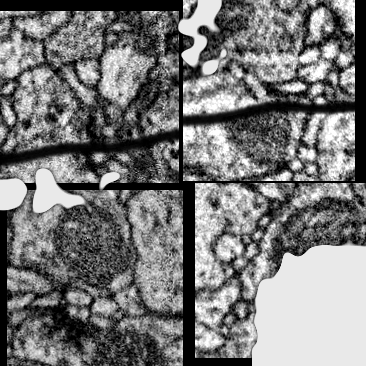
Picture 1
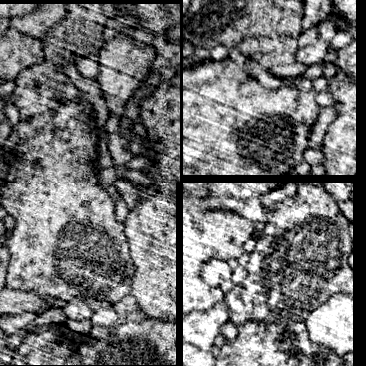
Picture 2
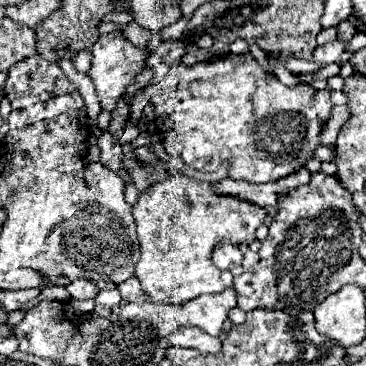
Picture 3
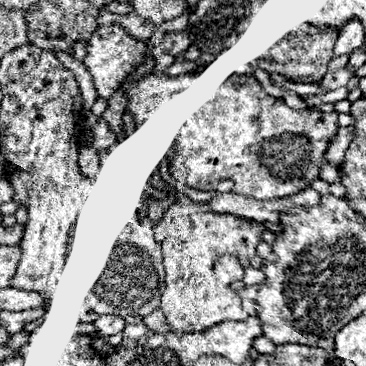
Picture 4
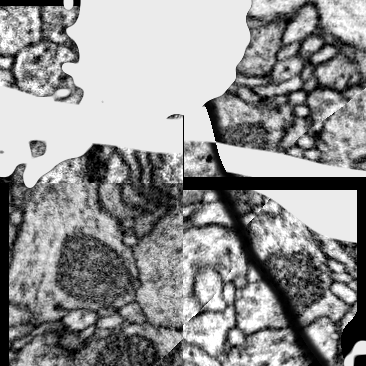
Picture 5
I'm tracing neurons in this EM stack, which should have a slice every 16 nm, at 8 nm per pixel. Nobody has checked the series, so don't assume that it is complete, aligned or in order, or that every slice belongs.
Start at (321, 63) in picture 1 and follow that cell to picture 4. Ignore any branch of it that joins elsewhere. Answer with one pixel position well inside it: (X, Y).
(334, 80)

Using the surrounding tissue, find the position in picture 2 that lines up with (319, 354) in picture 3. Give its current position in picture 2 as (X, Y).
(313, 365)

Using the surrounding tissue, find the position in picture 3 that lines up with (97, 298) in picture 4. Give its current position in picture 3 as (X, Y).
(68, 262)

